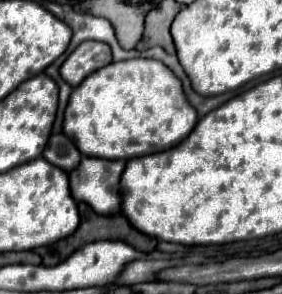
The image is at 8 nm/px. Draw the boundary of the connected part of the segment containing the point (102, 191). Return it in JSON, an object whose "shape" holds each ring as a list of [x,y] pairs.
{"shape":[[[82,156],[76,170],[70,172],[70,190],[78,202],[86,202],[96,214],[110,216],[122,212],[120,176],[126,160],[98,160]]]}

